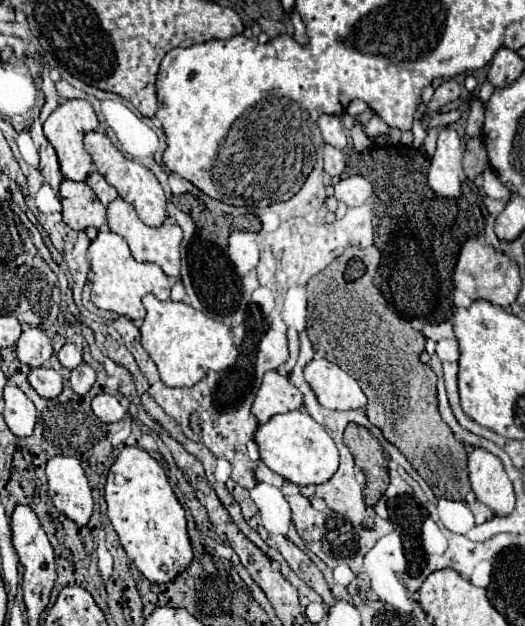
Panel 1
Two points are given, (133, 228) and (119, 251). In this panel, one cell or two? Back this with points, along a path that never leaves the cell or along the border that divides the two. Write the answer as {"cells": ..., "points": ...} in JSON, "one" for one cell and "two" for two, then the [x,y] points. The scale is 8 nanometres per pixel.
{"cells":"two","points":[[105,227],[107,230],[121,235],[128,242],[130,251],[136,261],[155,263],[172,280]]}

